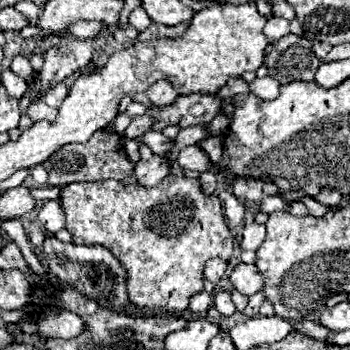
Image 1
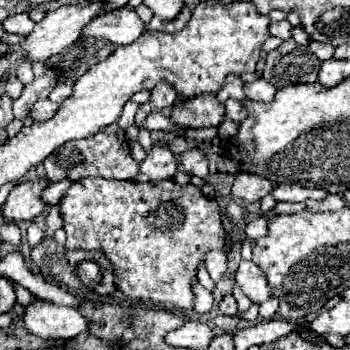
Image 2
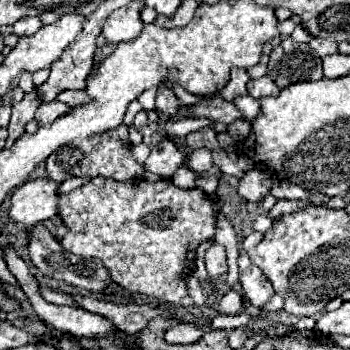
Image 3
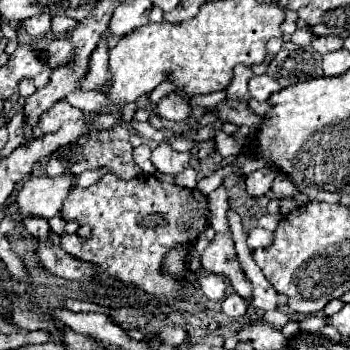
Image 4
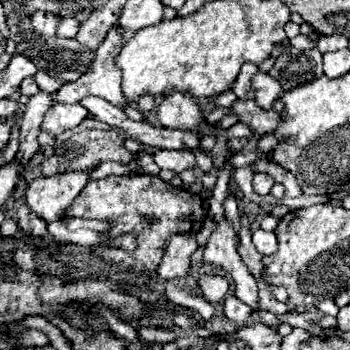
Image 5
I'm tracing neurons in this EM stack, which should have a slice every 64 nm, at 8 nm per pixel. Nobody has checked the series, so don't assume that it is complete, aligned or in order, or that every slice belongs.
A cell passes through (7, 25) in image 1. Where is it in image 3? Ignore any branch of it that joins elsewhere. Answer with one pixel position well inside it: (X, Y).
(32, 25)

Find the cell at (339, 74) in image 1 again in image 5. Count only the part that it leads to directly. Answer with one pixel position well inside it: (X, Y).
(339, 64)

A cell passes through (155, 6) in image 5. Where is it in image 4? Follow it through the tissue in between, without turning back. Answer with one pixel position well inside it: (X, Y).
(133, 13)

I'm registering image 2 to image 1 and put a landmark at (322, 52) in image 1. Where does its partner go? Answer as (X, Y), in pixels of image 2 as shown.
(322, 55)

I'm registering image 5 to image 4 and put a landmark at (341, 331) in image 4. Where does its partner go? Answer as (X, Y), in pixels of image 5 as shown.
(339, 330)

